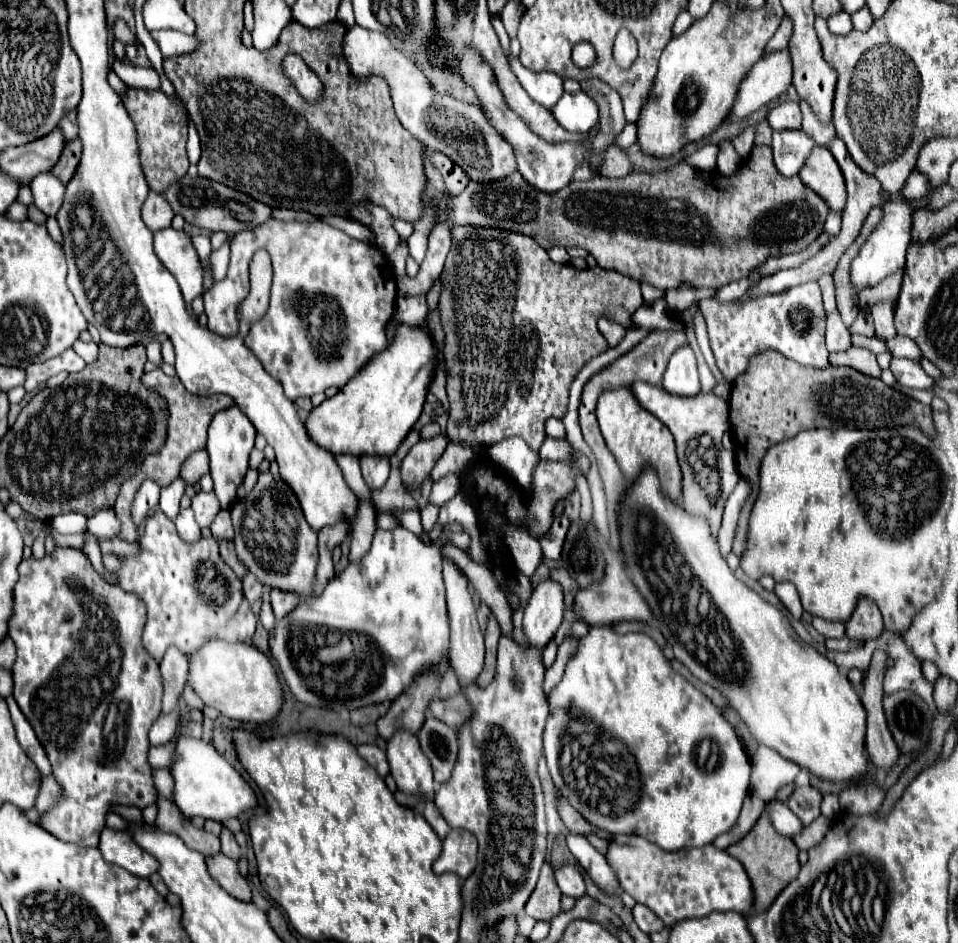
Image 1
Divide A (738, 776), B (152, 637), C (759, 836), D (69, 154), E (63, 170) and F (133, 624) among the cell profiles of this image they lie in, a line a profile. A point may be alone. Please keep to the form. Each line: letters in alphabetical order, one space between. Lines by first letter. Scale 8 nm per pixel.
A
B
C
D E
F

